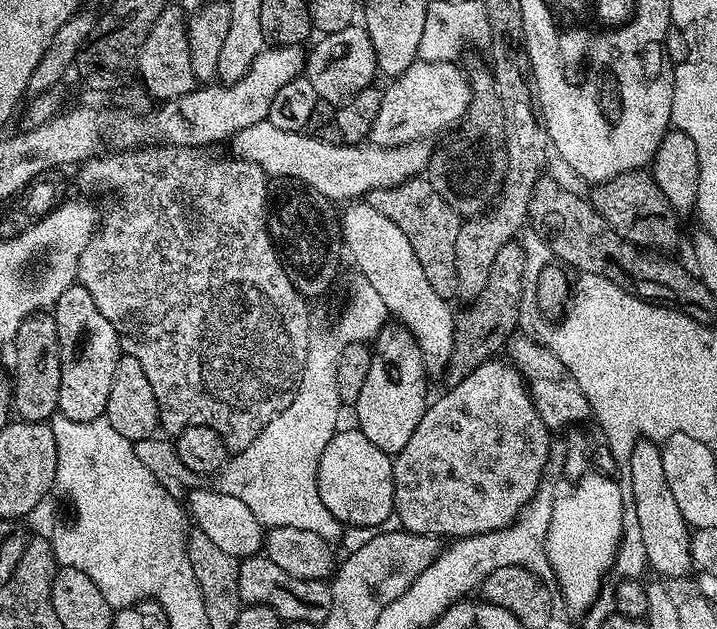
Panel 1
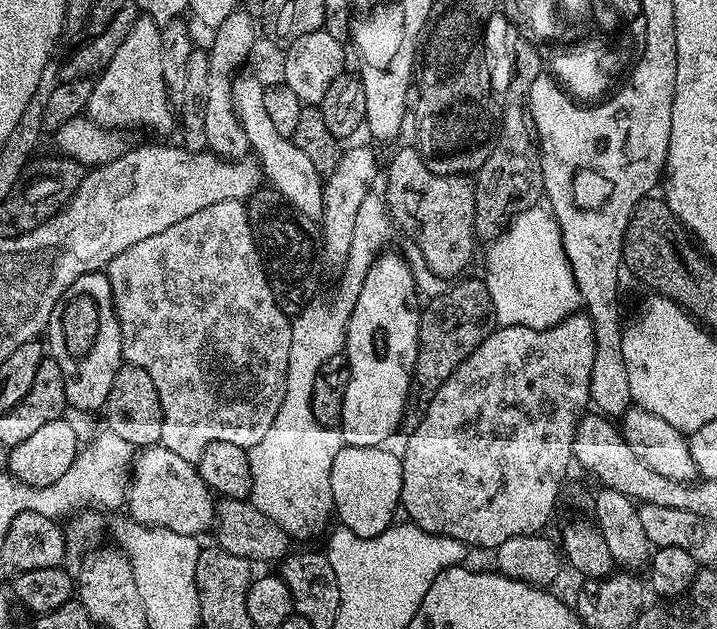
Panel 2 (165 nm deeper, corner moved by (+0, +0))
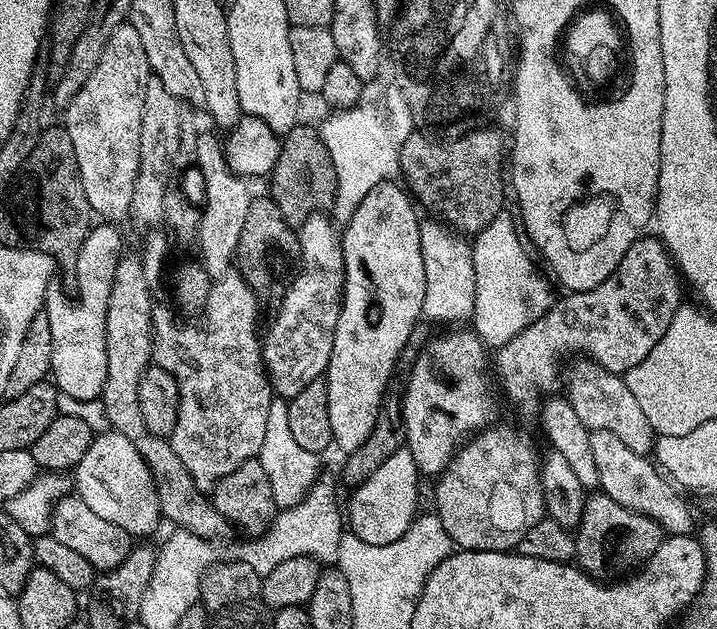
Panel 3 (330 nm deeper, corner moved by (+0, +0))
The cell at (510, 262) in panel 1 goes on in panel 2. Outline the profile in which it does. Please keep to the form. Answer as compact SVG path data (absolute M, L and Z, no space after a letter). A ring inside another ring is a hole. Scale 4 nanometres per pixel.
M470 277L459 279L458 284L453 283L440 295L431 297L421 309L419 352L412 371L411 391L414 394L409 395L404 407L402 424L405 429L414 429L418 422L422 422L438 386L442 386L442 382L450 378L458 365L477 349L490 330L493 308L489 290L481 277Z

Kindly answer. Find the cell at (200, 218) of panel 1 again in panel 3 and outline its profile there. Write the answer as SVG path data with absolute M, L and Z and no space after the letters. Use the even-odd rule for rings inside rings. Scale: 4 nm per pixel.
M229 270L213 283L212 288L208 292L208 303L205 304L202 313L202 319L208 323L208 332L195 332L194 329L187 328L184 324L179 324L176 321L175 314L168 308L156 306L152 310L152 330L154 333L152 337L152 359L158 366L162 366L162 370L170 370L170 374L174 374L174 382L178 382L178 394L180 395L178 422L174 422L170 443L174 454L178 454L178 458L182 458L182 466L186 466L187 473L194 480L194 486L198 486L201 492L205 494L211 493L216 483L222 478L226 478L226 474L230 474L230 470L238 470L238 466L242 466L242 462L257 459L260 454L262 440L266 435L266 420L269 417L274 393L272 391L272 383L268 380L268 371L264 368L262 336L261 333L256 333L256 308L258 312L258 301L256 295L252 292L252 287L240 277L239 271Z

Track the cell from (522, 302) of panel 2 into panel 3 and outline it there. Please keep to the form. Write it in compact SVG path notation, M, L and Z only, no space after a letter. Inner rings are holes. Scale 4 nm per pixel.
M506 210L496 214L494 220L476 234L471 245L476 297L470 324L485 347L492 350L505 345L514 334L520 333L526 325L532 324L543 312L548 311L549 305L554 302L547 280L536 270L520 242L515 217L509 214Z

